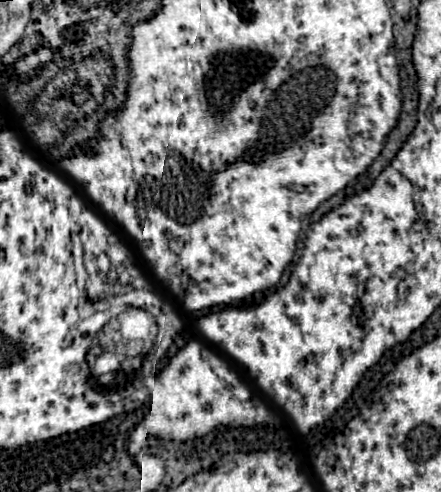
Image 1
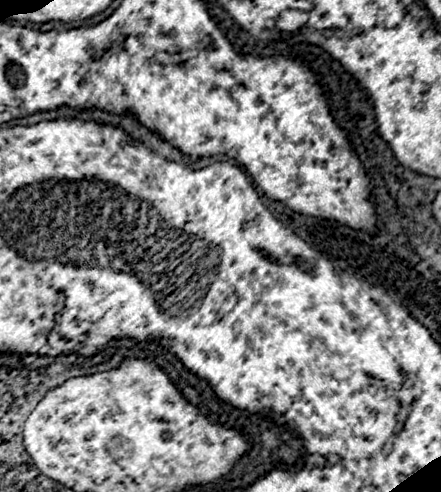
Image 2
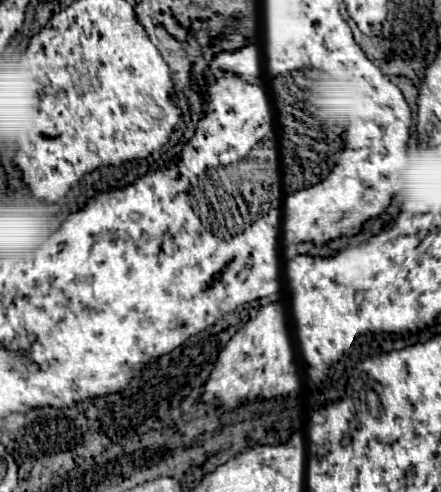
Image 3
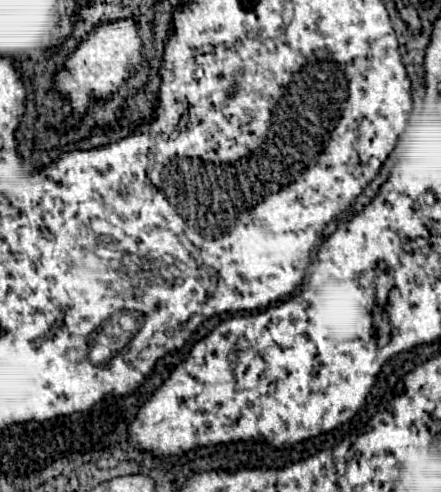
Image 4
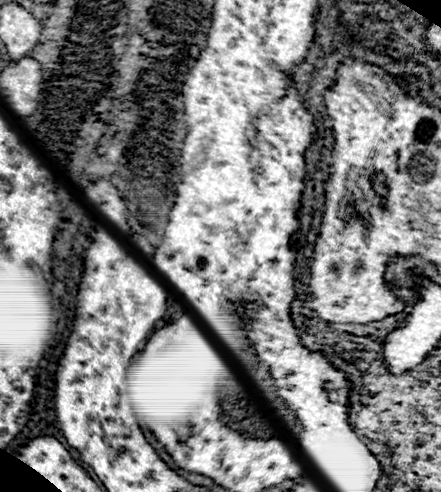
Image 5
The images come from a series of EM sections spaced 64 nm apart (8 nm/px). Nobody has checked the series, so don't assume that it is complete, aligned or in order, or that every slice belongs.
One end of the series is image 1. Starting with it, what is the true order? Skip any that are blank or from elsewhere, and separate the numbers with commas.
1, 4, 2, 3, 5

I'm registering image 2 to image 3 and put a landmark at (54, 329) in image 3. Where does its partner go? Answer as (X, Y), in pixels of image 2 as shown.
(359, 371)

